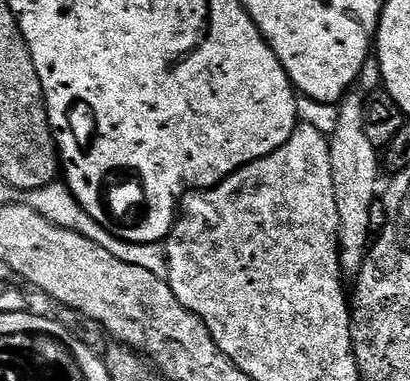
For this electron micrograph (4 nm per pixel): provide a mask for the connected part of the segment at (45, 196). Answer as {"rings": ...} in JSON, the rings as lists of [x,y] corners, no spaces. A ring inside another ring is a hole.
{"rings":[[[63,181],[47,183],[45,187],[23,192],[22,202],[24,206],[38,212],[42,217],[46,217],[46,221],[50,221],[62,229],[70,229],[74,233],[94,241],[94,245],[102,245],[102,249],[114,253],[114,257],[118,257],[118,261],[138,265],[138,269],[150,269],[150,273],[154,273],[154,277],[168,278],[168,253],[164,243],[127,243],[122,241],[111,230],[107,231],[109,228],[105,224],[94,221],[94,217],[90,217],[90,213],[86,213],[86,209],[82,209],[78,205],[78,201]]]}

